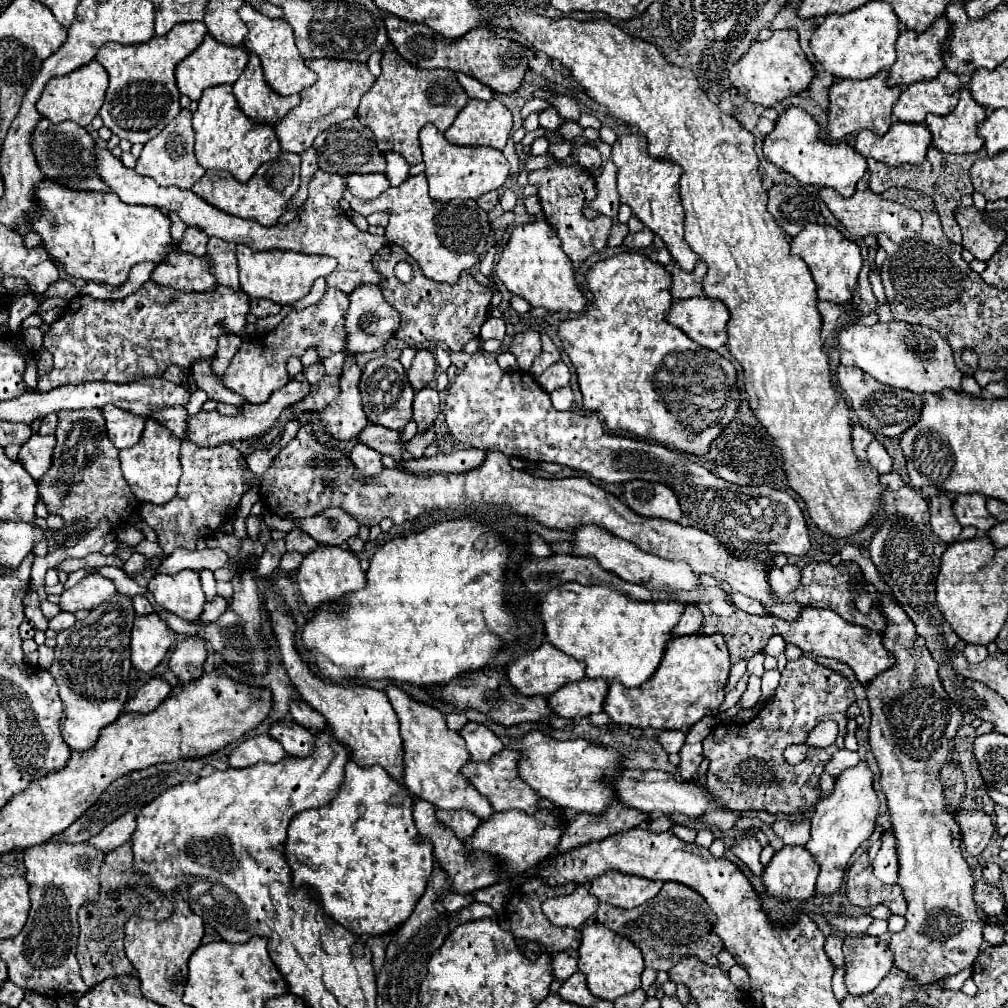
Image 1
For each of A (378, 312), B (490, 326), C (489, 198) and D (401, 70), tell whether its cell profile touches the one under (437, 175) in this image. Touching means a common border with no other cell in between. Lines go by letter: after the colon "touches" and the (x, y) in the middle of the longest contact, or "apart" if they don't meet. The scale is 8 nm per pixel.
A: apart
B: apart
C: touches (486, 192)
D: touches (419, 138)

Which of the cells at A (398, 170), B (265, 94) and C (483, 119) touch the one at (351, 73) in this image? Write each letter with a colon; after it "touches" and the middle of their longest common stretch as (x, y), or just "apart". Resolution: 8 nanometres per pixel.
A: apart
B: touches (289, 110)
C: apart

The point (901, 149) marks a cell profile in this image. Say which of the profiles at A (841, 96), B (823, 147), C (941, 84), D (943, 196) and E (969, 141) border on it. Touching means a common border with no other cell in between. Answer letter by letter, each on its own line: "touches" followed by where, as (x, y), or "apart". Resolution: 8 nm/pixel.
A: touches (875, 132)
B: touches (859, 153)
C: touches (908, 122)
D: touches (900, 164)
E: touches (930, 133)

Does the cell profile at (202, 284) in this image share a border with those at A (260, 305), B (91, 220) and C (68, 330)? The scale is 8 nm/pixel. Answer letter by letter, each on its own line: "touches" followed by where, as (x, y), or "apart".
A: apart
B: touches (166, 256)
C: touches (181, 290)

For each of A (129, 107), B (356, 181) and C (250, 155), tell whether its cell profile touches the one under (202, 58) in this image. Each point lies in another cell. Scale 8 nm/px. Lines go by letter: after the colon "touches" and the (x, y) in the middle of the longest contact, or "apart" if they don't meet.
A: touches (182, 59)
B: apart
C: touches (214, 86)

